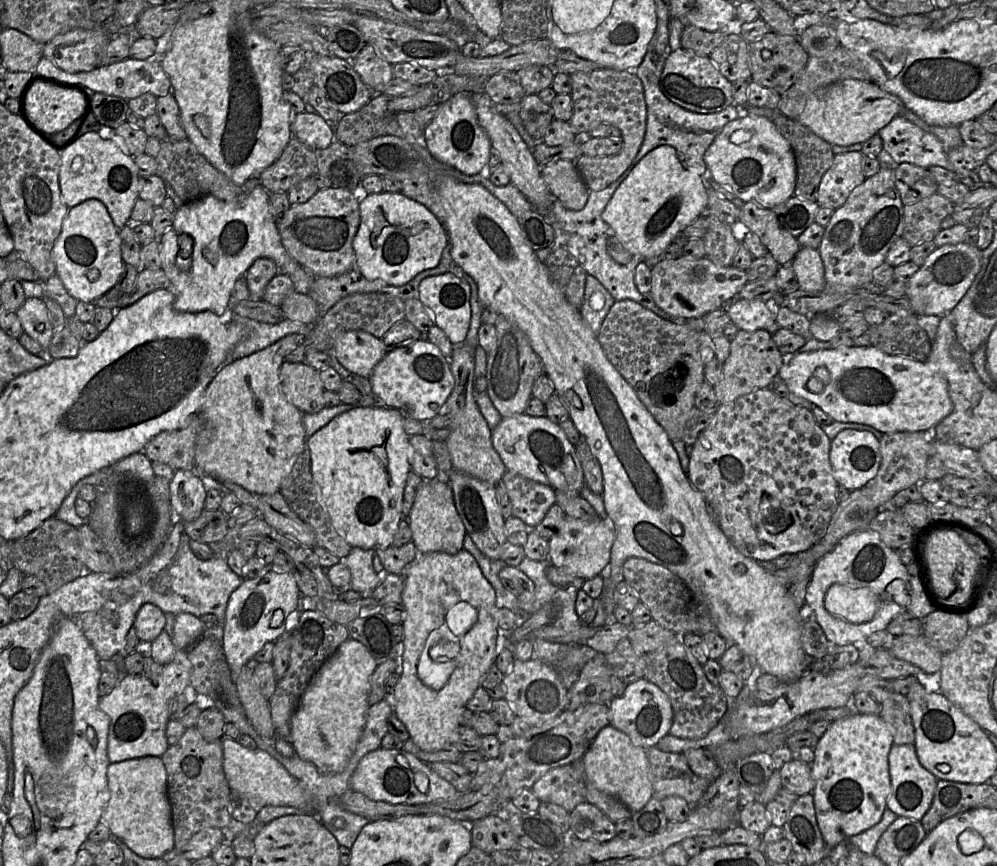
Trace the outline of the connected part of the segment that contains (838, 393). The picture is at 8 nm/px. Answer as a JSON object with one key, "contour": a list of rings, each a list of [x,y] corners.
{"contour":[[[848,347],[797,352],[788,356],[778,376],[796,396],[821,408],[837,422],[868,425],[883,434],[931,432],[953,410],[944,376],[927,361],[888,355],[873,347]]]}

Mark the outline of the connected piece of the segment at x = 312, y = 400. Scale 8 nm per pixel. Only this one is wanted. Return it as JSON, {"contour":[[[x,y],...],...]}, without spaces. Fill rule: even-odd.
{"contour":[[[285,360],[280,367],[280,379],[286,397],[302,413],[317,413],[326,406],[319,371],[306,362]]]}

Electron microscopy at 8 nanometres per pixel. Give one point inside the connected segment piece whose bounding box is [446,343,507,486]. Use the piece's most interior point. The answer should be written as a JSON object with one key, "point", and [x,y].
{"point":[470,447]}

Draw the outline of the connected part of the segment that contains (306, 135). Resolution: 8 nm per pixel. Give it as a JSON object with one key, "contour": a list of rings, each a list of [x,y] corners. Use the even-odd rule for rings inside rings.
{"contour":[[[301,112],[292,120],[293,137],[311,149],[327,148],[335,140],[334,128],[317,113]]]}

